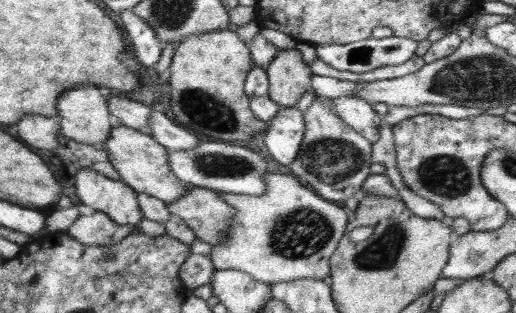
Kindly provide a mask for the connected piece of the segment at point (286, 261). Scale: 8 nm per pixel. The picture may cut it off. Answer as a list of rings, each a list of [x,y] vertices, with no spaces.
[[[268,171],[264,176],[266,192],[262,196],[230,194],[219,192],[220,199],[232,206],[237,212],[227,230],[227,239],[221,245],[214,245],[211,250],[212,264],[215,270],[236,269],[266,284],[288,282],[299,278],[330,278],[330,257],[337,244],[343,238],[349,215],[334,202],[324,200],[309,188],[302,186],[297,177],[282,172]]]

